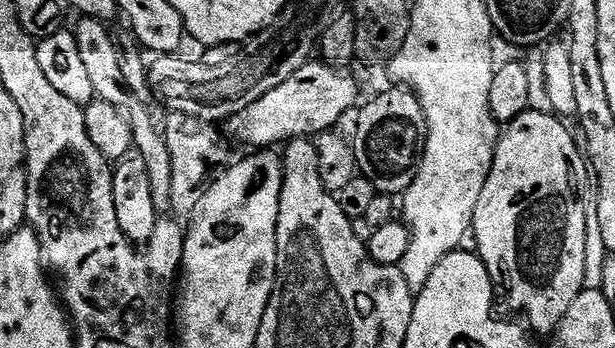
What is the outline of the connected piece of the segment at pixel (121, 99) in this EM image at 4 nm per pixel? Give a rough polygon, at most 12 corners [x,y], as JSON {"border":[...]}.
{"border":[[79,20],[74,34],[99,98],[130,121],[157,212],[172,210],[170,149],[152,107],[122,74],[113,32]]}

